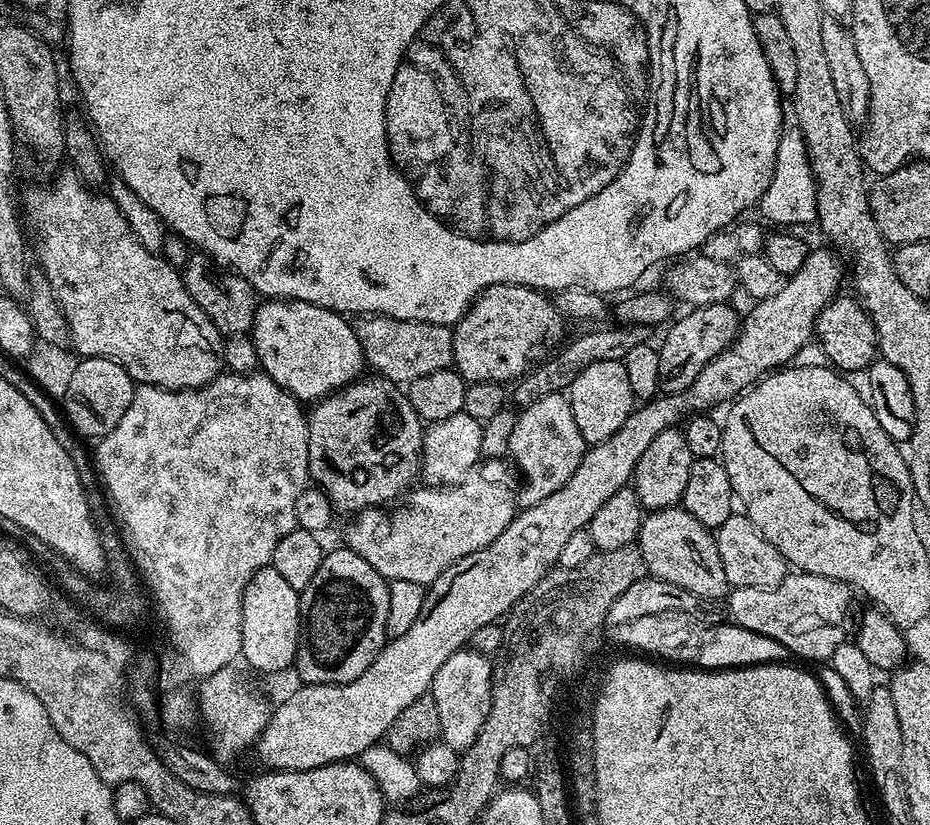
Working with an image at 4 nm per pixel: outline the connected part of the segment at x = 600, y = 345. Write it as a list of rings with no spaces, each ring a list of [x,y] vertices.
[[[617,325],[614,330],[594,330],[588,332],[576,340],[572,341],[562,352],[557,351],[552,357],[537,365],[530,373],[527,373],[522,379],[514,385],[514,392],[511,391],[517,407],[525,408],[533,404],[540,396],[546,394],[564,392],[573,384],[574,378],[588,365],[593,365],[598,361],[612,361],[614,359],[623,359],[625,354],[634,346],[649,343],[649,327],[644,325],[624,326]]]

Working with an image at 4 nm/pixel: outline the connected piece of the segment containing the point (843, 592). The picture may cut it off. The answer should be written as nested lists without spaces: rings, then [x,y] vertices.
[[[796,570],[773,588],[732,588],[726,597],[727,619],[766,638],[774,638],[793,657],[828,662],[836,647],[845,643],[844,623],[852,596],[853,589],[840,580]]]

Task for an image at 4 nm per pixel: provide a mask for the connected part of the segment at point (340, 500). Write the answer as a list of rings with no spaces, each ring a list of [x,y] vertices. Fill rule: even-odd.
[[[379,374],[371,378],[373,380],[361,378],[339,392],[325,396],[313,407],[316,408],[313,412],[307,413],[308,474],[311,483],[326,497],[327,503],[329,500],[340,512],[359,514],[366,508],[391,505],[391,500],[399,501],[421,475],[420,451],[424,445],[425,421],[416,413],[407,395],[392,381],[385,380]],[[384,427],[388,427],[388,436],[380,436]]]

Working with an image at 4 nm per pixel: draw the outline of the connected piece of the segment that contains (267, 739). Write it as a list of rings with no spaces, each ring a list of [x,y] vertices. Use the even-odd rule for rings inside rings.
[[[813,247],[811,251],[809,251],[808,256],[800,264],[800,267],[781,283],[780,288],[773,296],[766,298],[765,300],[755,301],[755,303],[751,305],[753,308],[749,310],[748,316],[746,312],[746,315],[743,317],[740,330],[737,332],[736,338],[733,340],[731,346],[729,346],[725,352],[718,353],[717,356],[704,367],[698,376],[694,378],[694,382],[686,391],[677,392],[675,394],[660,394],[647,402],[641,403],[639,407],[628,415],[624,425],[614,434],[610,434],[610,438],[606,438],[602,442],[591,445],[591,447],[585,451],[582,462],[578,468],[574,470],[574,474],[570,474],[570,480],[562,486],[562,490],[554,490],[554,494],[550,494],[550,498],[542,498],[542,502],[538,502],[534,506],[517,511],[515,518],[510,522],[510,526],[506,526],[506,530],[502,530],[502,534],[498,534],[498,538],[494,538],[494,542],[490,542],[490,546],[486,546],[474,554],[466,554],[466,558],[456,560],[446,570],[442,570],[442,574],[438,574],[436,581],[427,585],[424,593],[424,601],[422,602],[422,610],[418,614],[414,626],[410,626],[410,630],[406,630],[406,634],[391,637],[391,639],[385,643],[384,649],[378,654],[378,658],[374,658],[374,662],[368,667],[366,674],[354,678],[354,682],[346,682],[345,684],[304,684],[303,686],[300,686],[300,689],[298,689],[289,700],[282,701],[280,705],[277,703],[272,713],[271,720],[264,728],[263,732],[260,733],[259,739],[256,740],[254,744],[254,751],[256,750],[257,754],[260,755],[261,762],[265,764],[263,767],[268,770],[279,770],[282,772],[305,772],[311,768],[317,768],[318,766],[337,764],[340,760],[352,760],[365,752],[370,744],[369,741],[360,740],[360,724],[380,724],[380,726],[383,726],[384,728],[393,725],[394,718],[398,717],[398,714],[400,714],[406,706],[431,689],[432,679],[438,674],[438,670],[442,666],[442,662],[446,662],[446,658],[450,658],[454,653],[461,651],[461,649],[469,643],[471,636],[480,626],[497,623],[497,621],[501,619],[499,616],[502,615],[503,612],[510,611],[528,591],[529,595],[529,593],[531,593],[533,589],[535,589],[537,585],[551,573],[552,569],[557,567],[562,552],[562,546],[566,544],[567,539],[570,538],[570,534],[587,529],[590,518],[594,518],[594,513],[602,507],[602,502],[606,502],[606,498],[612,497],[613,494],[618,494],[618,490],[629,487],[632,472],[638,466],[638,458],[642,458],[642,450],[646,450],[646,446],[650,446],[650,442],[654,442],[654,438],[658,438],[662,434],[662,430],[679,425],[689,414],[700,414],[705,410],[712,410],[708,408],[716,408],[719,404],[725,403],[724,405],[727,405],[729,402],[735,401],[737,397],[747,392],[748,389],[761,378],[785,366],[791,365],[796,359],[798,350],[802,350],[802,346],[813,339],[816,331],[816,319],[818,318],[818,314],[832,299],[834,299],[837,293],[841,291],[840,279],[842,279],[843,276],[846,276],[846,268],[845,265],[844,268],[840,265],[838,257],[831,256],[824,248]]]

